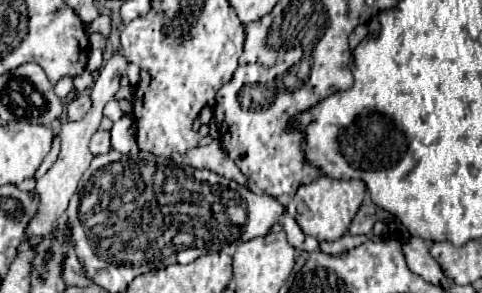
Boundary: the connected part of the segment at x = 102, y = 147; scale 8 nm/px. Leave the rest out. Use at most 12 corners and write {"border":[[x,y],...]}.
{"border":[[99,129],[91,137],[93,155],[107,153],[109,131]]}

